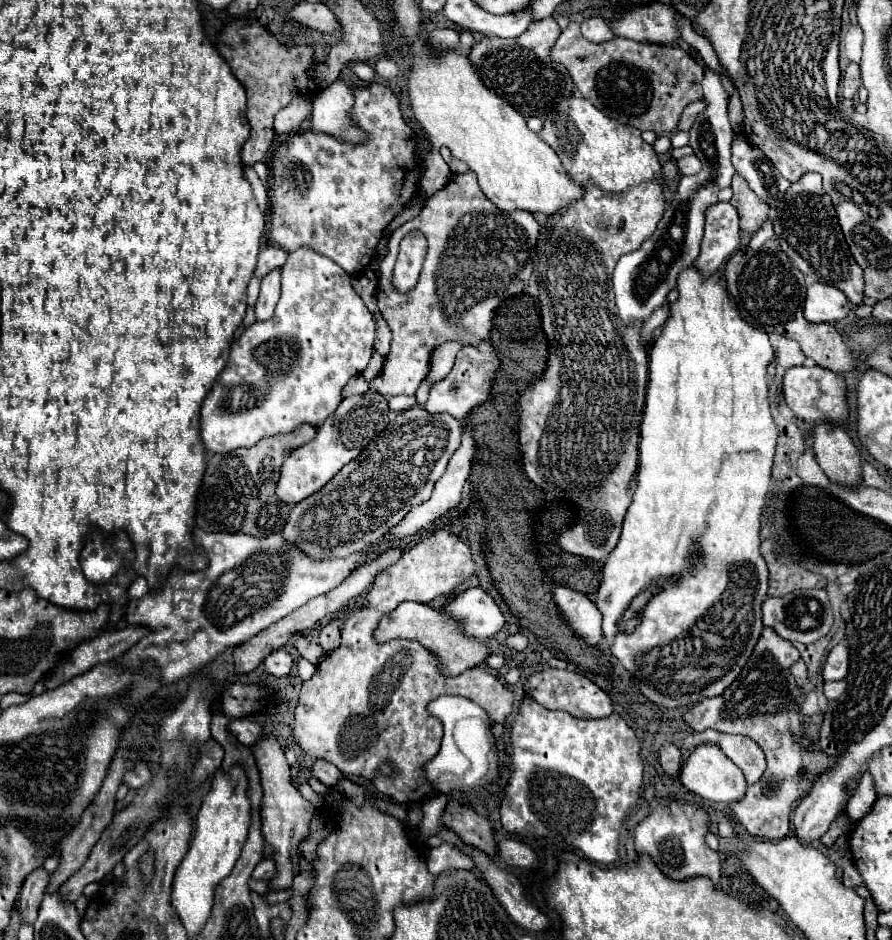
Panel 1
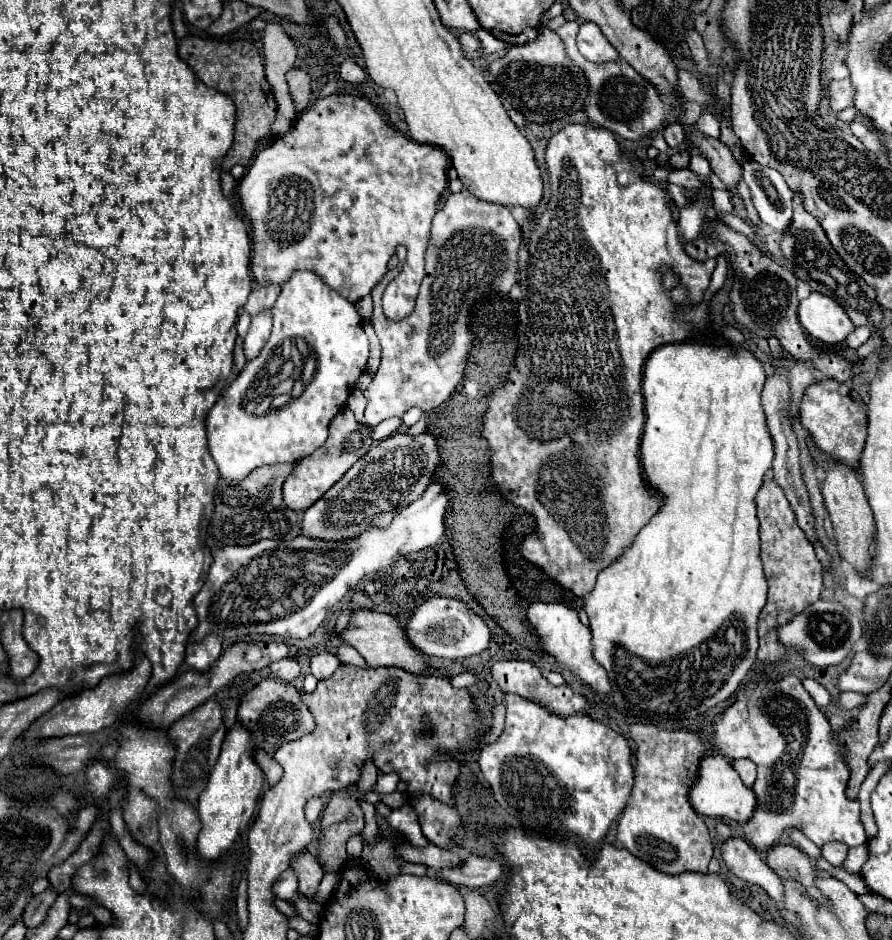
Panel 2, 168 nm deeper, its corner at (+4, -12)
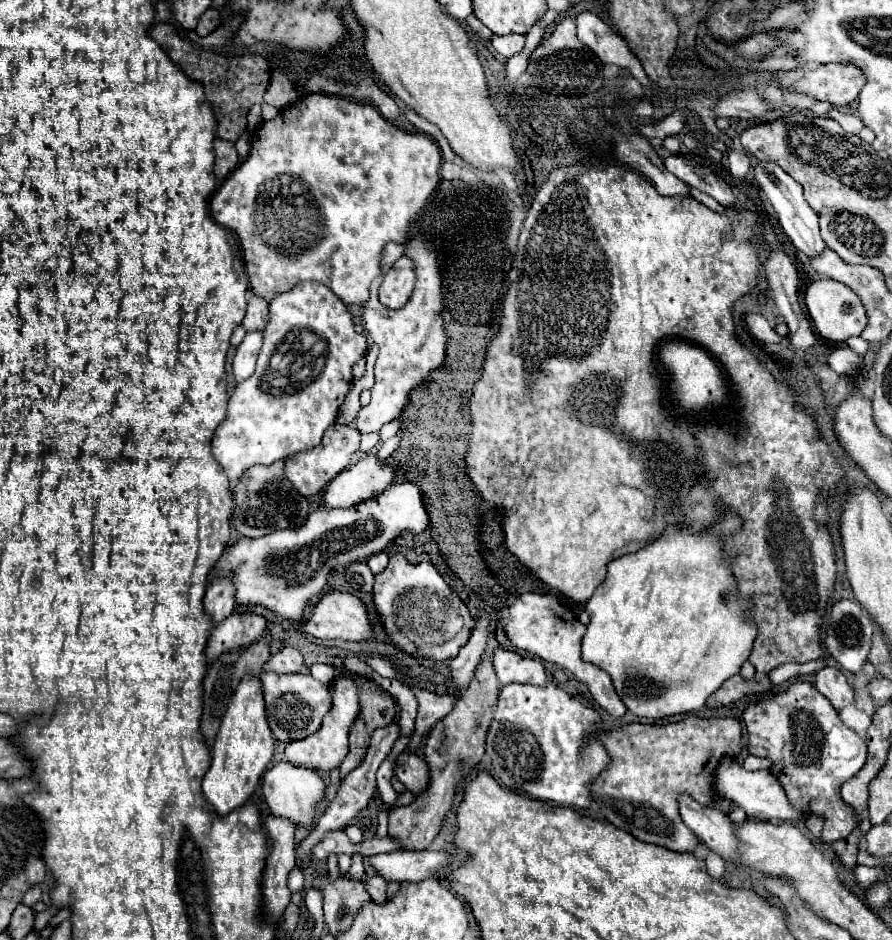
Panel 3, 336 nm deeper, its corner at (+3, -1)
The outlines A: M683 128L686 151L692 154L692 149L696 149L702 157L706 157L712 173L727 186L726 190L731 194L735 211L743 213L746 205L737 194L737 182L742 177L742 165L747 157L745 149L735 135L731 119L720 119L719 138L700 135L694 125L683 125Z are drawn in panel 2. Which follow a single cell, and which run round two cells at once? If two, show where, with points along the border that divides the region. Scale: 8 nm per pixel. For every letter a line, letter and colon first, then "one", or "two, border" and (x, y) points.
A: two, border (718, 138), (730, 152), (741, 165)

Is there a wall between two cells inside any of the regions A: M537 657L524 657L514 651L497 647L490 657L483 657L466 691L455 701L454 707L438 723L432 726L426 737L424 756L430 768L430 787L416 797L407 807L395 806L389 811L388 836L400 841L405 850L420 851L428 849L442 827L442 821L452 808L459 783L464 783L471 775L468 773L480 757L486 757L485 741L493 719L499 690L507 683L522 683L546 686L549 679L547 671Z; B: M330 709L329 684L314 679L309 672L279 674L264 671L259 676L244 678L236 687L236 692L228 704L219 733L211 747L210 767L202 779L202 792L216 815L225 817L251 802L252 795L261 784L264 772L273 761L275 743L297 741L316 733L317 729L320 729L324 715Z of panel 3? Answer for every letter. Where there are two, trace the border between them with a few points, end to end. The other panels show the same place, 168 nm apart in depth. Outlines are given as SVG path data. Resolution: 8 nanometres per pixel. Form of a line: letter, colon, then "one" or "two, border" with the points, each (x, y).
A: two, border (490, 657), (490, 664), (501, 685)
B: two, border (259, 676), (267, 725), (276, 741)

